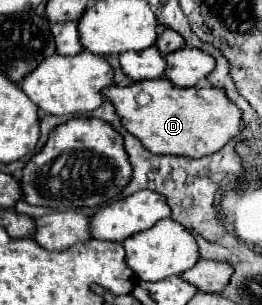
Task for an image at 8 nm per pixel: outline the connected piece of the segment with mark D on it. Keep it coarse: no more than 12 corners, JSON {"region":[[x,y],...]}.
{"region":[[161,77],[103,95],[157,155],[199,159],[243,131],[217,87]]}

